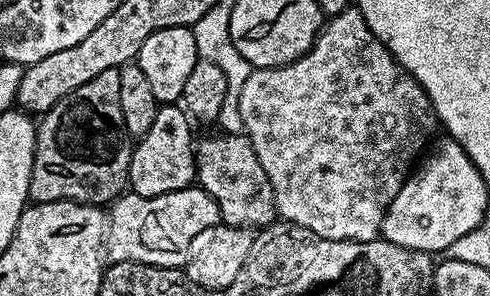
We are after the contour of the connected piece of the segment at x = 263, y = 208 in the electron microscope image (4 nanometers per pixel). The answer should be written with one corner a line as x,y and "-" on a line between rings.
215,131
212,137
198,142
195,150
195,172
198,188
205,190
217,203
219,220
233,229
258,231
277,220
273,183
257,159
251,140
246,135

